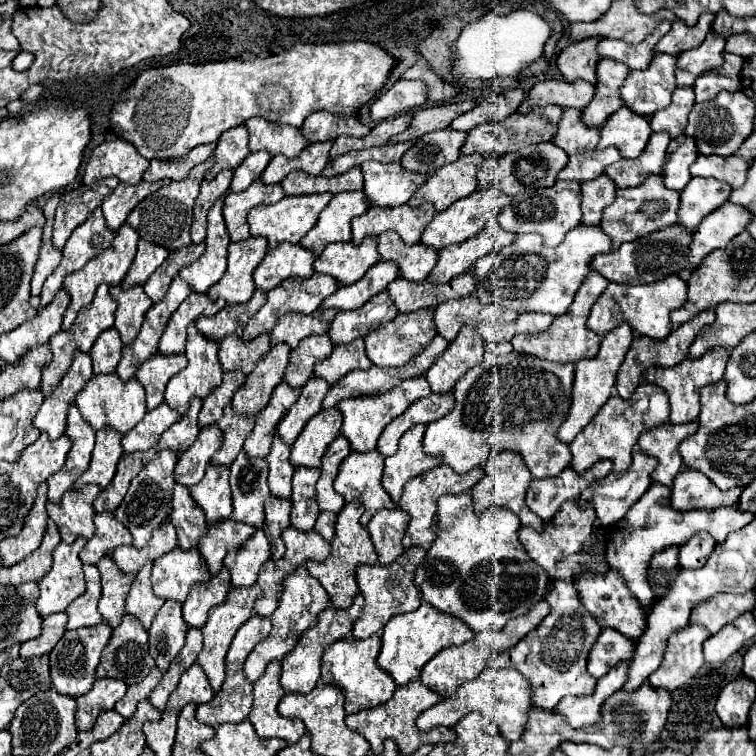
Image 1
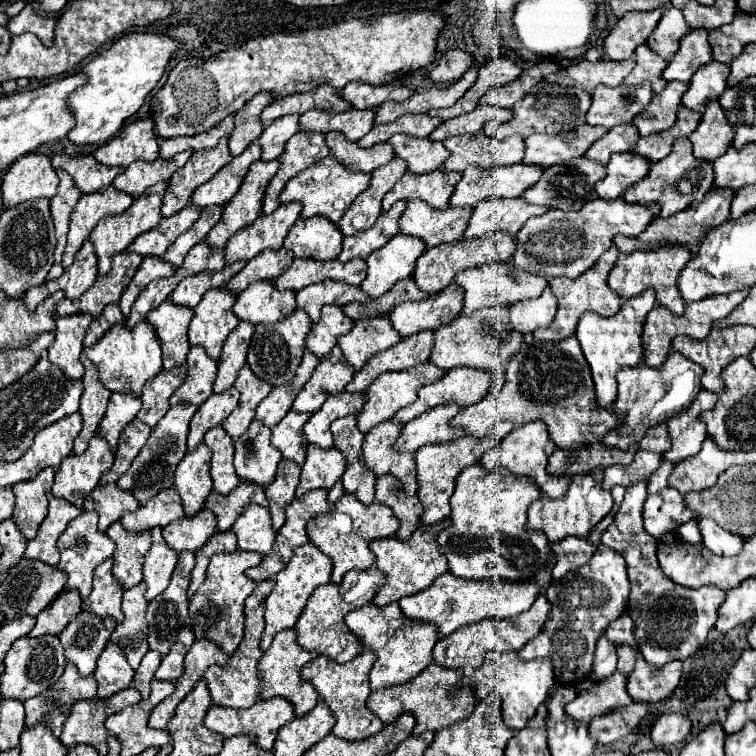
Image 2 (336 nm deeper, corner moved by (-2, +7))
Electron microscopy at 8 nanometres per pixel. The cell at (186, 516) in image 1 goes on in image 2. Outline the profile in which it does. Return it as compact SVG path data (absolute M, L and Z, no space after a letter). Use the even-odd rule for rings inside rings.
M199 443L193 451L189 451L177 467L175 487L183 501L183 509L187 517L193 517L205 503L211 493L211 451L203 443Z

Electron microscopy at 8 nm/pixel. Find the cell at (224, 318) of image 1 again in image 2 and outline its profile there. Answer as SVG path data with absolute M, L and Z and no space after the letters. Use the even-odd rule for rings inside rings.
M285 247L281 249L265 249L261 255L253 257L241 273L229 279L227 289L239 293L247 289L251 281L263 281L263 279L277 279L285 269L289 269L293 261L293 253L289 253Z

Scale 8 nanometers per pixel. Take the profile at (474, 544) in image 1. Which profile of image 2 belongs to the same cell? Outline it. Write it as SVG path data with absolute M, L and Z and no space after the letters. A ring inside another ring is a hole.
M475 463L465 467L451 497L451 527L439 535L439 549L449 561L449 571L463 579L501 577L527 581L547 561L551 545L545 533L525 529L525 511L541 495L529 477L515 477L507 471L489 471Z

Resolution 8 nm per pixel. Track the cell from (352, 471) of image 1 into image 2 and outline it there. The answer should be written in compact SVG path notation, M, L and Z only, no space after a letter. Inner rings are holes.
M393 419L375 425L365 435L363 455L365 455L367 465L375 471L377 477L385 473L401 477L401 483L405 485L405 493L415 495L417 493L415 455L401 453L395 449L395 441L401 435L401 429L403 429L403 423L393 421Z

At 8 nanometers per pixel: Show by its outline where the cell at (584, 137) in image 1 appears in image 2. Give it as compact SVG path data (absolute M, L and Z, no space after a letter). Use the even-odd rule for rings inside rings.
M649 81L637 87L629 85L597 85L593 91L593 103L587 111L587 123L589 125L601 125L601 127L615 127L619 123L631 123L637 113L651 101L653 91Z

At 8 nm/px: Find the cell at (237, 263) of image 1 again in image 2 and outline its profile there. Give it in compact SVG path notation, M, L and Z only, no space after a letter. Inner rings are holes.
M299 201L283 203L277 211L269 215L259 215L257 221L237 231L225 245L227 265L235 261L249 261L257 257L263 249L283 247L283 239L291 225L299 219L303 205Z

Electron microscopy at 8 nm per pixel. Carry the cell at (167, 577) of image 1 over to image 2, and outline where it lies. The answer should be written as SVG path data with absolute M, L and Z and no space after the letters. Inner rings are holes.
M201 509L193 517L181 517L163 529L165 541L177 551L197 551L215 533L215 515L209 509Z

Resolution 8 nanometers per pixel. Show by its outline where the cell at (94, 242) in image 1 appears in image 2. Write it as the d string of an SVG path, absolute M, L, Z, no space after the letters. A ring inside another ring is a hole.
M109 185L101 191L95 191L95 193L85 193L77 201L77 207L71 213L71 225L69 225L71 229L69 229L67 247L65 247L61 265L67 269L73 263L75 253L83 245L83 241L89 237L89 233L93 231L93 227L97 225L99 219L103 219L107 215L123 213L131 203L133 203L133 197L117 191L113 185Z

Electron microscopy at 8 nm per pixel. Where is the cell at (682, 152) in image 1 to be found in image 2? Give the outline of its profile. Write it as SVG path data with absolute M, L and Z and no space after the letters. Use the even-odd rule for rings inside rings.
M711 101L707 105L701 125L695 129L695 133L689 135L689 141L693 143L695 157L703 157L711 161L717 159L717 155L723 155L731 147L733 125L729 123L719 101Z

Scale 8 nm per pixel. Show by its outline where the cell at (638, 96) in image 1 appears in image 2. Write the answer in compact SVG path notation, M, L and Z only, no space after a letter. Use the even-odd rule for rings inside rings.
M695 29L685 39L681 39L681 47L677 55L669 61L669 67L663 71L665 81L683 81L689 83L695 71L701 65L707 65L713 59L709 45L709 31Z

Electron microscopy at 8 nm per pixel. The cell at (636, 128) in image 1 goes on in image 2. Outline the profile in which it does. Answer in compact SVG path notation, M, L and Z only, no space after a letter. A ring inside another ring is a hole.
M669 81L667 87L651 99L651 103L633 119L633 125L637 125L641 137L647 137L657 131L667 131L673 127L677 109L681 105L681 97L687 89L687 83Z

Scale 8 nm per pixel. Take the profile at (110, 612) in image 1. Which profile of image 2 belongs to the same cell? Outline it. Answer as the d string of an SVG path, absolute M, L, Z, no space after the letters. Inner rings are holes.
M119 521L107 529L107 535L115 541L113 573L119 577L125 589L143 581L143 557L151 545L151 531L133 533L127 531Z

